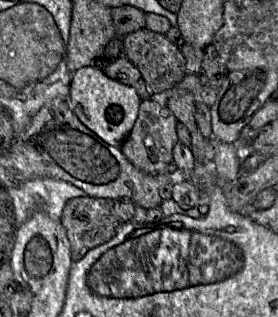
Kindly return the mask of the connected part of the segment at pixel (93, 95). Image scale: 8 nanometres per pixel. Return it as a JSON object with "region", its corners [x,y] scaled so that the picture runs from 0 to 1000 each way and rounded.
{"region":[[[299,208],[259,230],[248,325],[277,372],[381,451],[432,464],[468,416],[500,350],[507,312],[489,284],[388,240],[342,208]]]}

